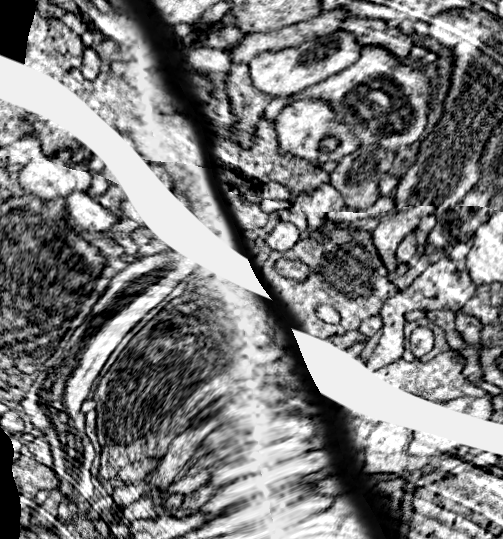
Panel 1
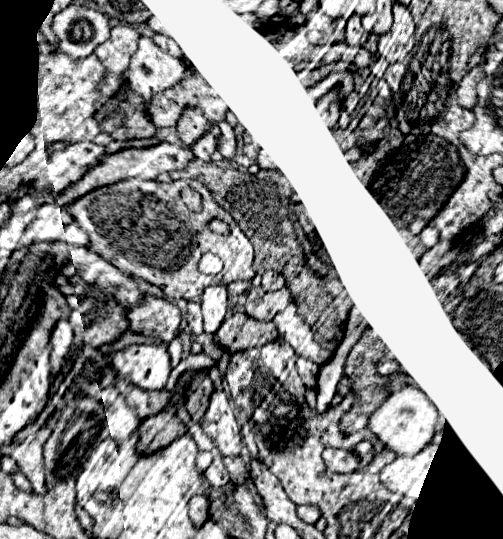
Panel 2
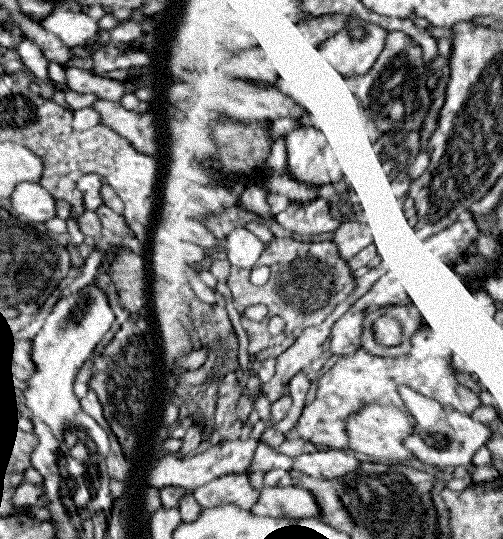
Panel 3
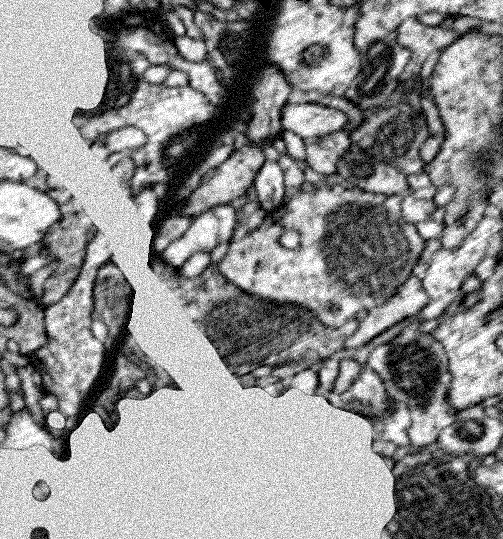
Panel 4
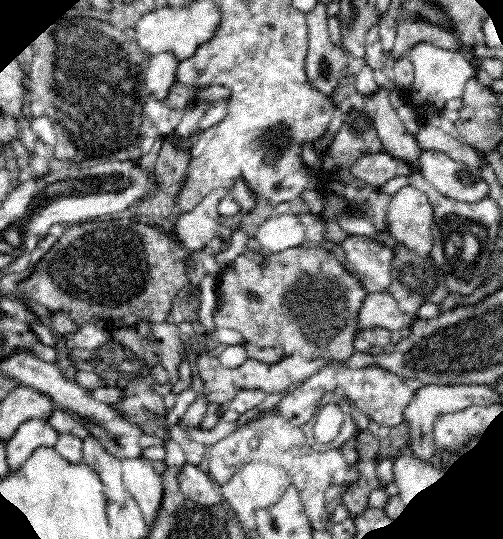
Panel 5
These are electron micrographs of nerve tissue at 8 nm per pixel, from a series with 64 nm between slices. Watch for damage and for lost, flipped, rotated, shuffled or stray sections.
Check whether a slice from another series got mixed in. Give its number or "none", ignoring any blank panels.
none

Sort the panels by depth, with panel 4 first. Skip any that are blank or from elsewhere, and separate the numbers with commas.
4, 2, 3, 5, 1

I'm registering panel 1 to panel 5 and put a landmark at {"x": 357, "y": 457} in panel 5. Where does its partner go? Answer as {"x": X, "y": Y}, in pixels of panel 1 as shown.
{"x": 466, "y": 339}

